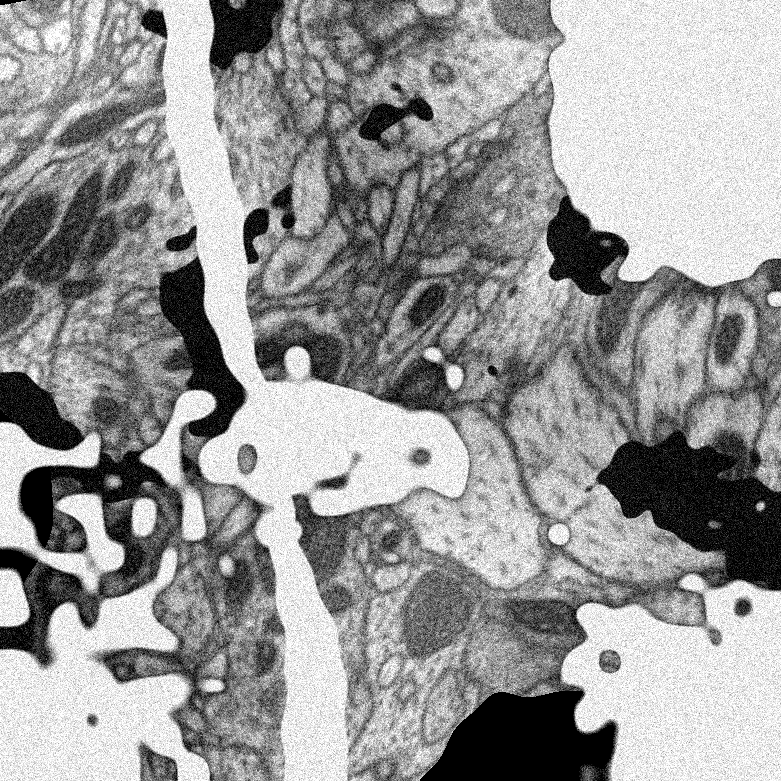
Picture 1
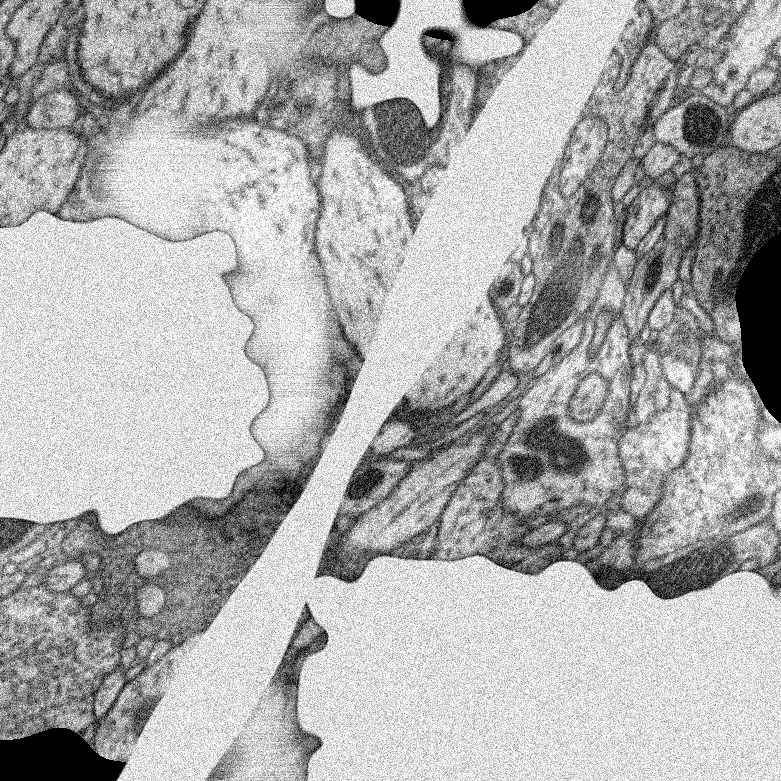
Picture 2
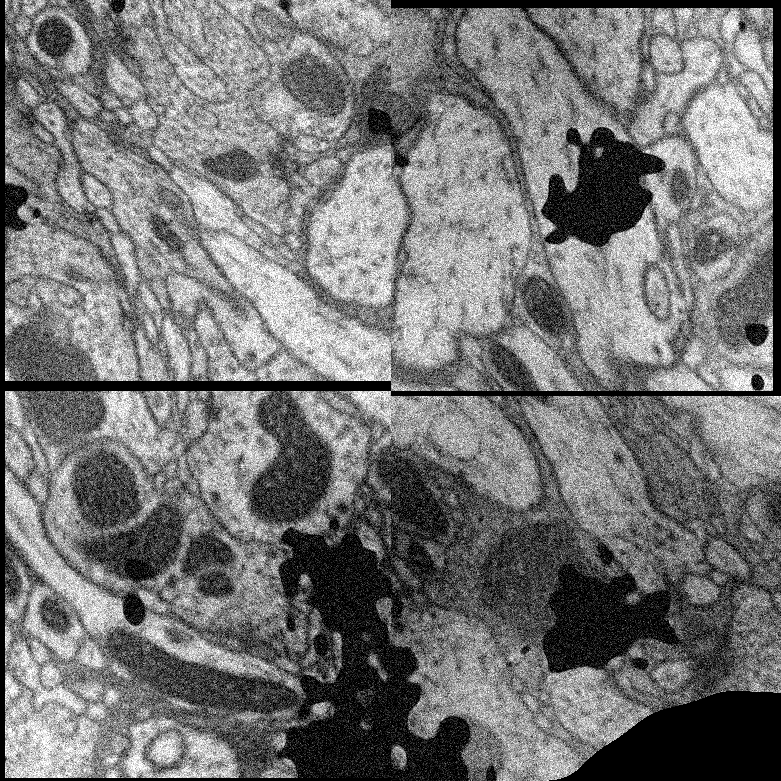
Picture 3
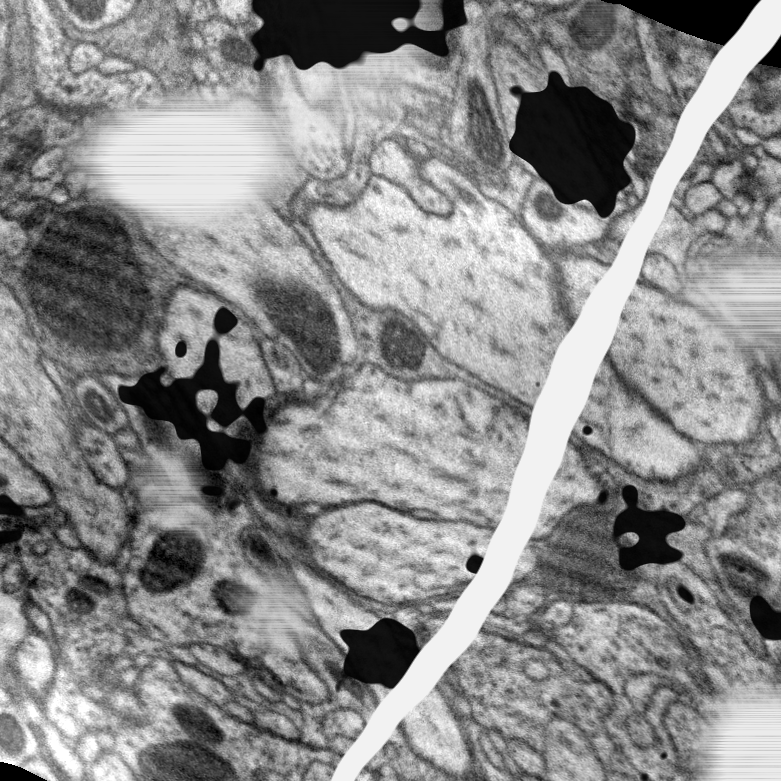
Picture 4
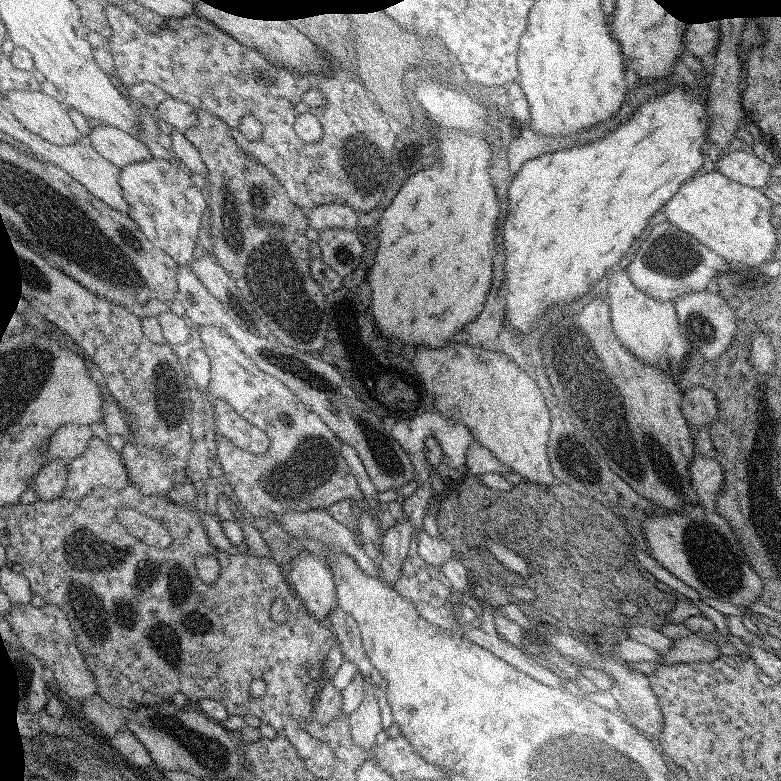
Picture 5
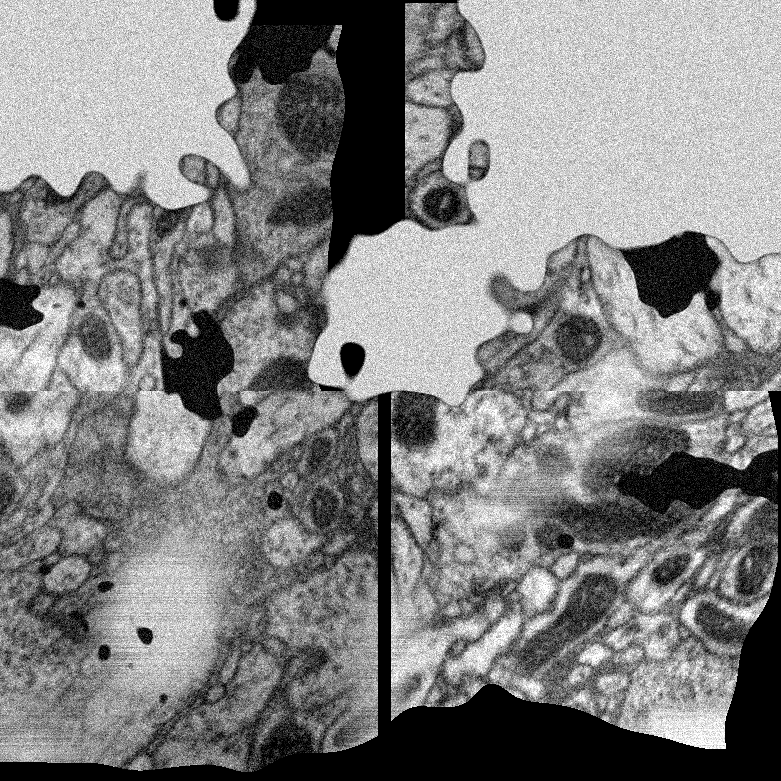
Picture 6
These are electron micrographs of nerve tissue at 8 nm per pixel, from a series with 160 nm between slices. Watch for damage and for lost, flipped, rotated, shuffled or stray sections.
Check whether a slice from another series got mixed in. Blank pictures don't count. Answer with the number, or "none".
none

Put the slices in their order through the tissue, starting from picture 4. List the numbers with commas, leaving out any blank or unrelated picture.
4, 3, 6, 2, 1, 5

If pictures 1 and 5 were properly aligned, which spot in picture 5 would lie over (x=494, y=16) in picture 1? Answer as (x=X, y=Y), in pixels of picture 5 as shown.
(x=537, y=759)

